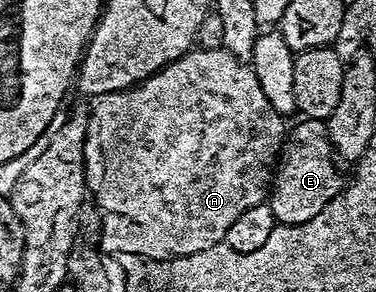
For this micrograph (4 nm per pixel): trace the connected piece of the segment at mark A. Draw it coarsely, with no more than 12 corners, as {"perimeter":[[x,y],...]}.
{"perimeter":[[186,52],[98,97],[112,217],[188,256],[268,199],[289,124]]}

